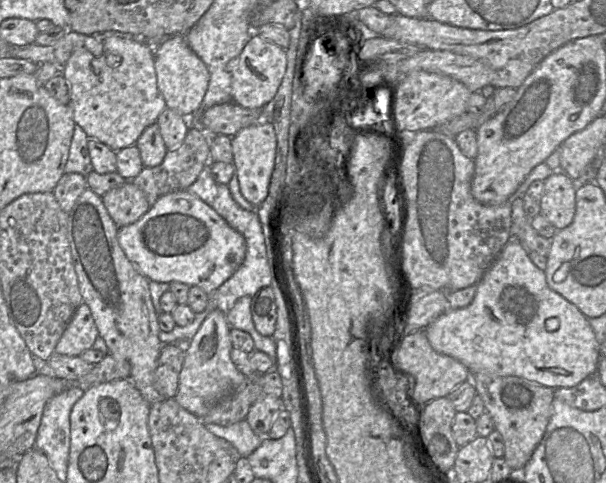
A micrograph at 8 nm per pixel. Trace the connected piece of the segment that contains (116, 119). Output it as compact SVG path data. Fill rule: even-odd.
M124 34L101 39L101 56L95 57L86 49L78 49L62 66L62 75L69 84L69 105L74 122L90 139L98 140L116 152L136 144L142 132L157 122L166 102L158 89L154 47L150 43ZM107 55L117 55L119 61L111 66Z

